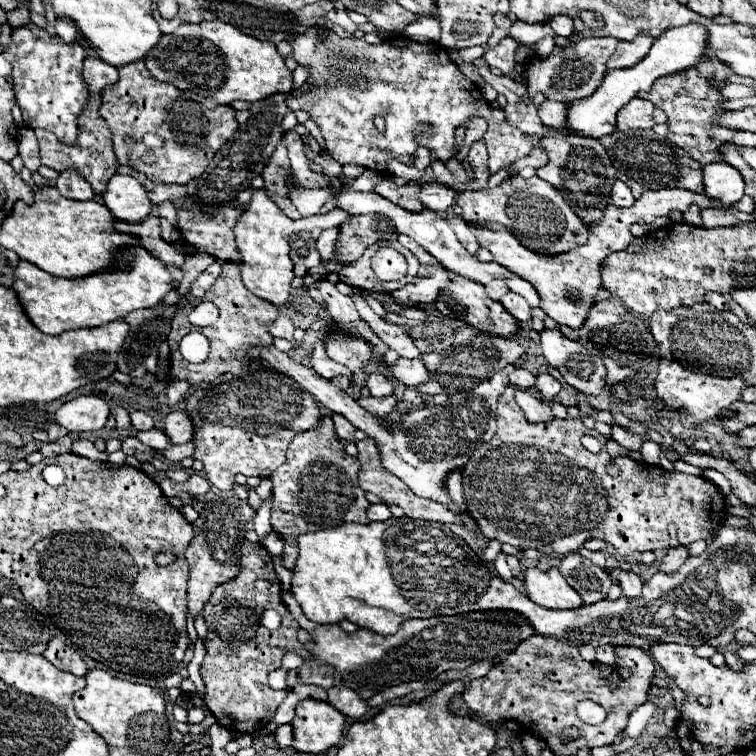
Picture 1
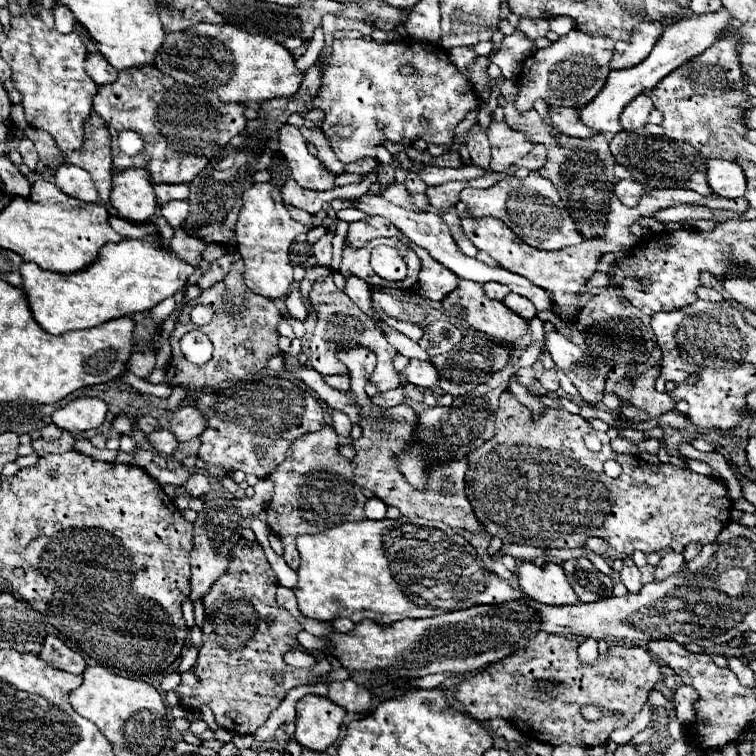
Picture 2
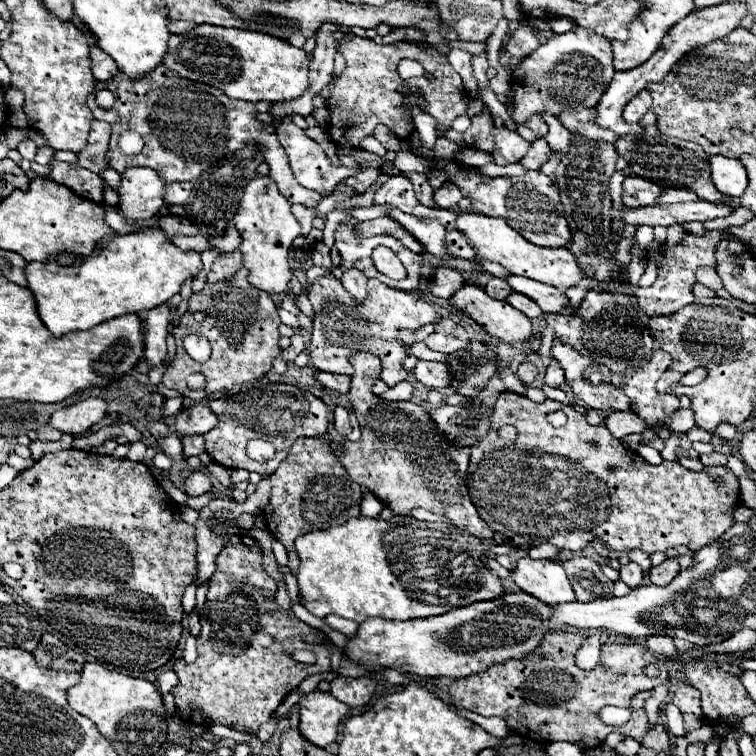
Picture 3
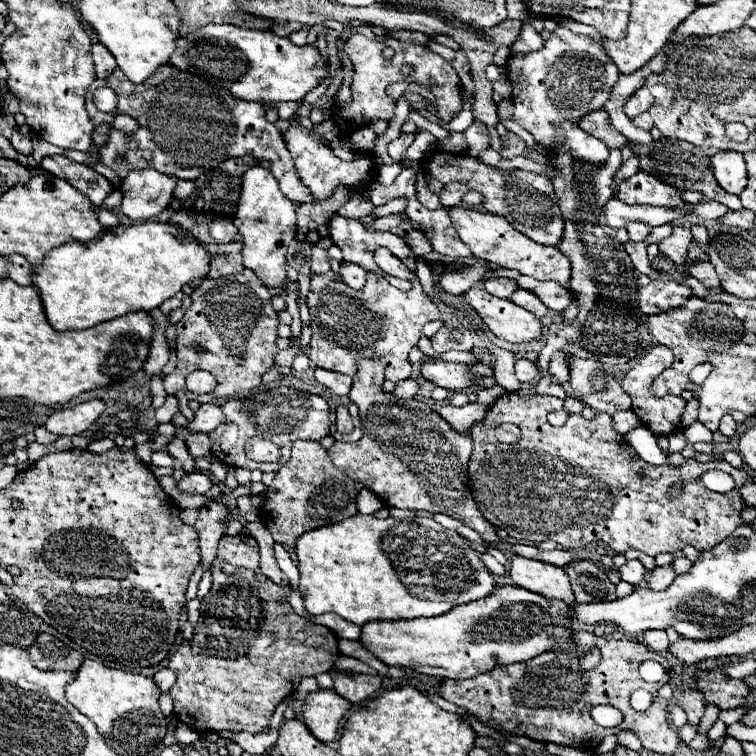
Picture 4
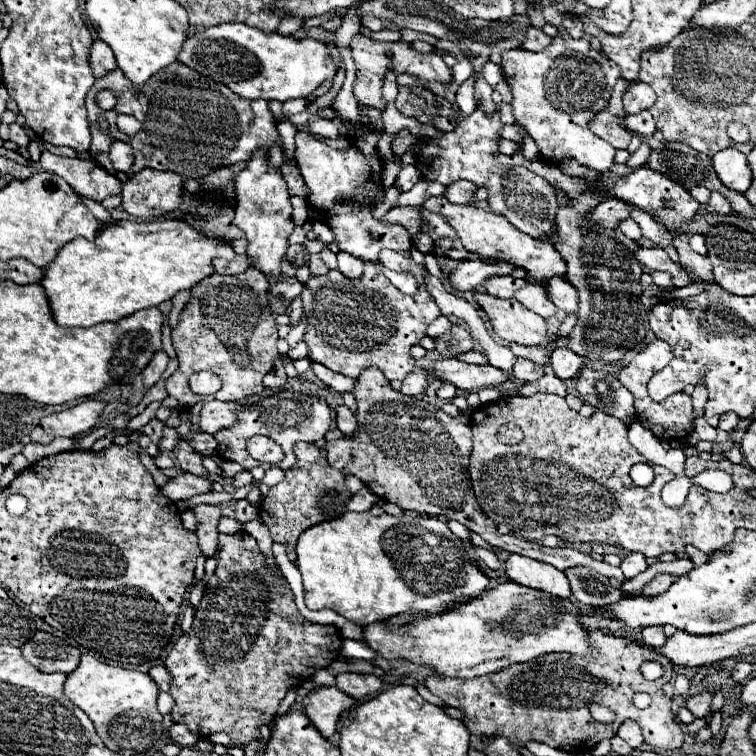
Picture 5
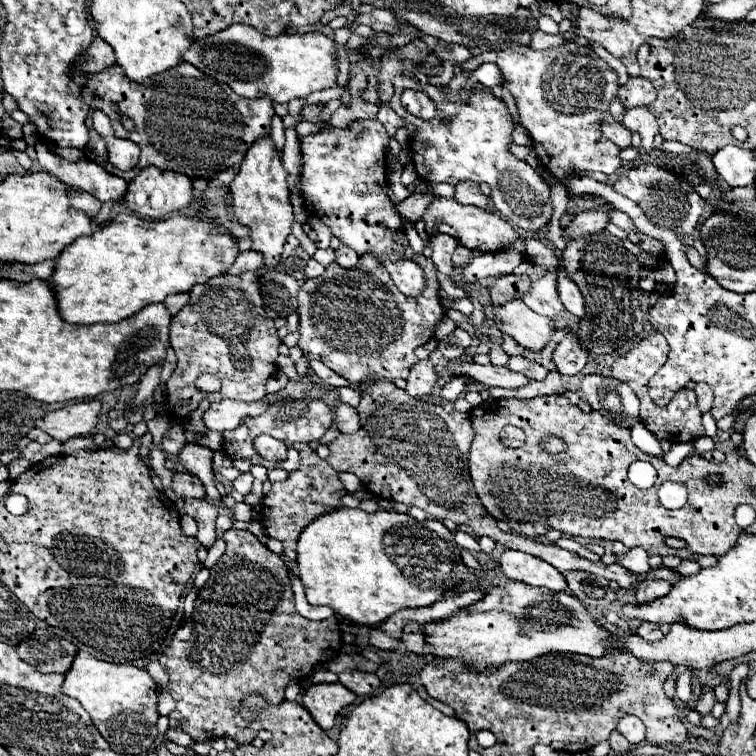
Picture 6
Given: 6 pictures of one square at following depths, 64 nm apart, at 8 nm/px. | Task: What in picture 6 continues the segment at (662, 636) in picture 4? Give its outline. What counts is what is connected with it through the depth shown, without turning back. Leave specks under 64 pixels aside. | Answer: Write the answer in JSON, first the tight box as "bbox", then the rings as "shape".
{"bbox":[636,624,662,640],"shape":[[[640,624],[636,628],[636,634],[642,636],[644,640],[658,640],[658,638],[662,638],[662,632],[660,632],[658,624]]]}

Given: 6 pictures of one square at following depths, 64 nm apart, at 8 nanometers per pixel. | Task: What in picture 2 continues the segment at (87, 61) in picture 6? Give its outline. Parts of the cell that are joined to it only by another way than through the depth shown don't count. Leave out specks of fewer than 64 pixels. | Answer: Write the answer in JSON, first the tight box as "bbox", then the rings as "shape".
{"bbox":[86,52,118,86],"shape":[[[98,52],[96,54],[88,54],[86,72],[98,86],[114,82],[118,78],[118,72],[112,68],[112,64],[108,64],[108,60],[104,60],[104,56],[100,56]]]}

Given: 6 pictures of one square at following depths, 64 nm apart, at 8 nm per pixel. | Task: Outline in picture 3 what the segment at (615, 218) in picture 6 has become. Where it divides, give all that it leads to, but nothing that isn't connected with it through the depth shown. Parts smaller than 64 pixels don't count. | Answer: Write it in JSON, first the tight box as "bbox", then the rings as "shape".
{"bbox":[634,226,654,246],"shape":[[[638,226],[636,228],[636,234],[634,234],[634,240],[642,246],[648,246],[652,240],[654,240],[654,232],[652,232],[652,226]]]}

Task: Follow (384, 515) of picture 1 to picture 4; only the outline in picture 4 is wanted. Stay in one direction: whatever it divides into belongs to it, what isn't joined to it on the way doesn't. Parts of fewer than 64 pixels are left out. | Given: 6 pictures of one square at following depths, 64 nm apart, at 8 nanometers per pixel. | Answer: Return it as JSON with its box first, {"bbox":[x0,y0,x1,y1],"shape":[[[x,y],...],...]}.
{"bbox":[356,488,384,514],"shape":[[[362,488],[358,492],[358,498],[356,498],[356,508],[360,514],[374,514],[378,508],[382,508],[384,502],[374,494],[370,492],[368,488]]]}

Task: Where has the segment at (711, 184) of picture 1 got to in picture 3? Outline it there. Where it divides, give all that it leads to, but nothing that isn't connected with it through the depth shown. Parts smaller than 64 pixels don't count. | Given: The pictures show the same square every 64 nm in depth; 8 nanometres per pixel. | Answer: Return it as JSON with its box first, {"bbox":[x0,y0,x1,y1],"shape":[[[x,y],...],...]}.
{"bbox":[710,156,748,196],"shape":[[[712,156],[710,170],[712,170],[712,180],[720,192],[724,192],[726,196],[742,196],[748,178],[746,178],[746,168],[738,158]]]}

